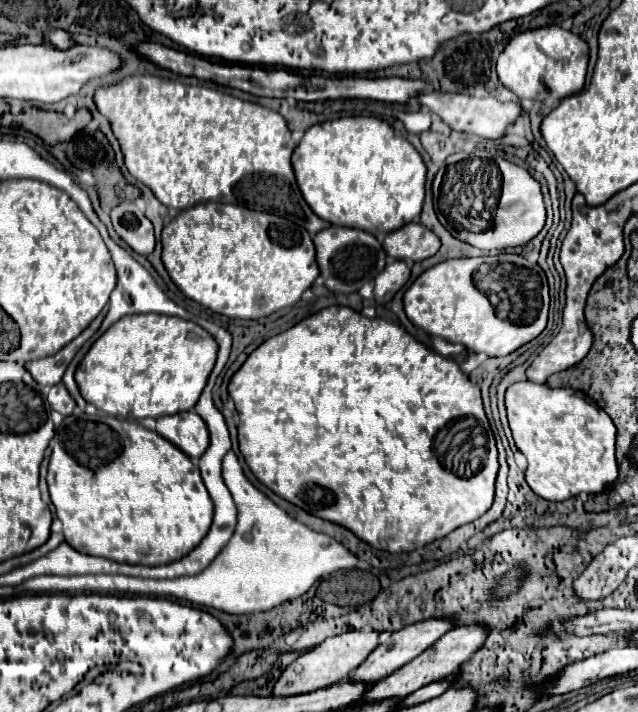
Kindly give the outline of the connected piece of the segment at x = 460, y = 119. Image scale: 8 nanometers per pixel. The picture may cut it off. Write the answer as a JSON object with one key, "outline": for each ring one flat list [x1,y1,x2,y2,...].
{"outline":[[426,92,418,98,430,112,438,114,452,130,458,132,468,132,468,134,476,134,480,138,488,138,488,140,498,140,506,134,506,128,512,126,518,116,522,114,522,104,520,102,500,102,496,98,484,98,484,100,476,100,472,96,464,96,464,94,442,94,442,92]]}

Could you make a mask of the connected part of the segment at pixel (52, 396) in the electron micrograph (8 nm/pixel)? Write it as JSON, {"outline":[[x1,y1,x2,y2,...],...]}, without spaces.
{"outline":[[54,384,54,386,50,388,48,402,50,402,50,406,52,406,56,412,60,412,62,416,70,416,72,410,76,408,76,402,70,398,68,390,64,388,64,384]]}

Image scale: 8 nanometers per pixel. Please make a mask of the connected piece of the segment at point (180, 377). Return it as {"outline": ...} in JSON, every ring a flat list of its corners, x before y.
{"outline":[[130,314,112,324,88,350,76,368,74,380,82,398,116,418,160,418,192,410,214,368,218,344,198,324,164,314]]}

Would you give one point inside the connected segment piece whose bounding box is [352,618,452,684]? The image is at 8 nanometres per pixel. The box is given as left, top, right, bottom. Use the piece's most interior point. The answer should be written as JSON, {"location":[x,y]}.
{"location":[399,648]}

